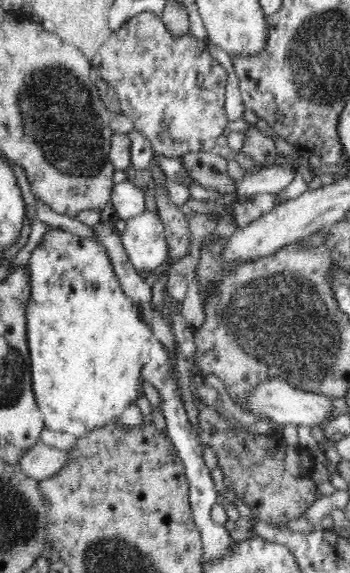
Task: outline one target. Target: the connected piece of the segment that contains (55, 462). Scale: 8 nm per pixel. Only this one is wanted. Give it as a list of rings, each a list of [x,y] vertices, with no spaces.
[[[38,442],[22,456],[19,465],[28,478],[41,481],[59,473],[68,460],[70,450],[64,451]]]

